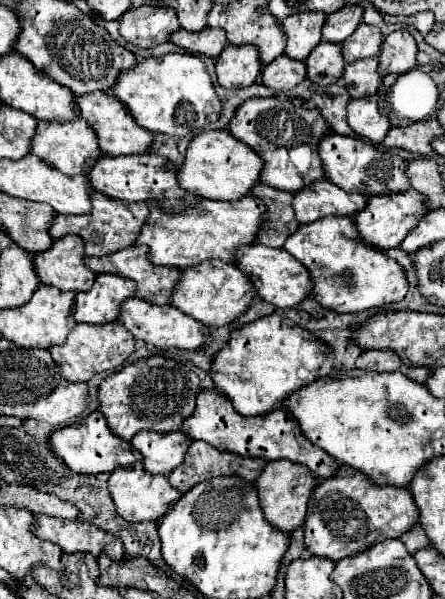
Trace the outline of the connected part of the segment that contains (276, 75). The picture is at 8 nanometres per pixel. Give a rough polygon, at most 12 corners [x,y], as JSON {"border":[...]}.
{"border":[[283,54],[265,66],[267,88],[291,90],[307,76],[305,62]]}

